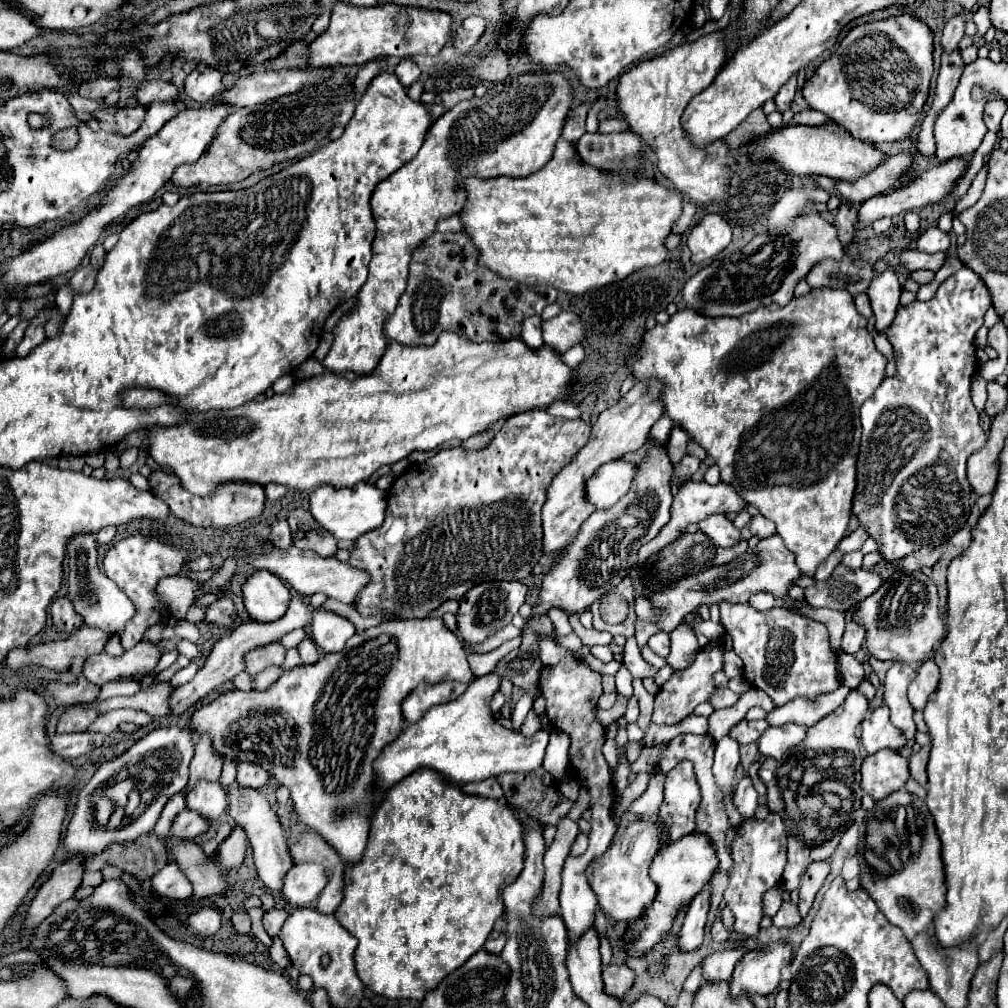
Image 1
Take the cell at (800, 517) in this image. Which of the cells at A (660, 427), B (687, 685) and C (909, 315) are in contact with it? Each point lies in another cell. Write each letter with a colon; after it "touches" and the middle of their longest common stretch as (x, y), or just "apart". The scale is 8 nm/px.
A: touches (670, 418)
B: apart
C: touches (859, 444)

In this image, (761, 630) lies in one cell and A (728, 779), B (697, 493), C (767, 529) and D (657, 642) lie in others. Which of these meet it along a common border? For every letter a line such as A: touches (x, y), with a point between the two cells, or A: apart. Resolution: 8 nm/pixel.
A: apart
B: apart
C: apart
D: apart

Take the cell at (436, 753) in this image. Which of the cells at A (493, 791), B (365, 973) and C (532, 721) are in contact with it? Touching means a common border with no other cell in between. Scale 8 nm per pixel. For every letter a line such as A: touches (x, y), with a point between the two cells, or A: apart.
A: touches (478, 781)
B: touches (419, 770)
C: touches (530, 735)

